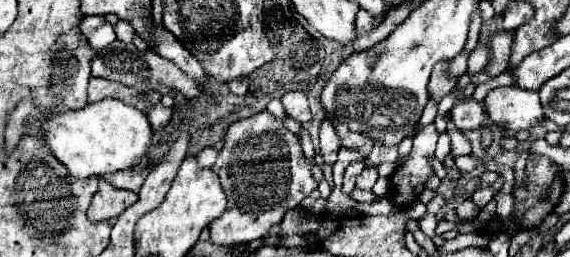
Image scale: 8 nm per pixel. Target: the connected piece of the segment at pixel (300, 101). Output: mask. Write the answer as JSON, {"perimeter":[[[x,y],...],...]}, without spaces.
{"perimeter":[[[300,90],[298,92],[288,92],[286,96],[282,96],[282,104],[288,110],[288,114],[292,118],[296,118],[298,122],[306,124],[306,122],[314,120],[314,116],[312,116],[312,112],[308,108],[308,98],[306,98],[304,92],[300,92]]]}

